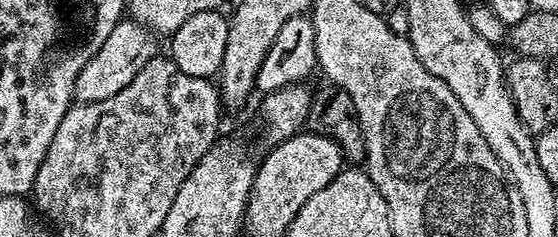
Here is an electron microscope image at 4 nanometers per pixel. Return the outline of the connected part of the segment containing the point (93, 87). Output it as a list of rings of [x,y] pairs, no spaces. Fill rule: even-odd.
[[[122,20],[111,28],[111,36],[103,40],[103,48],[87,60],[83,72],[79,72],[79,80],[75,82],[74,99],[78,103],[98,102],[99,100],[108,100],[115,96],[115,92],[123,92],[139,72],[155,57],[158,57],[157,50],[158,35],[154,34],[147,26],[142,26],[139,22],[132,20]]]

